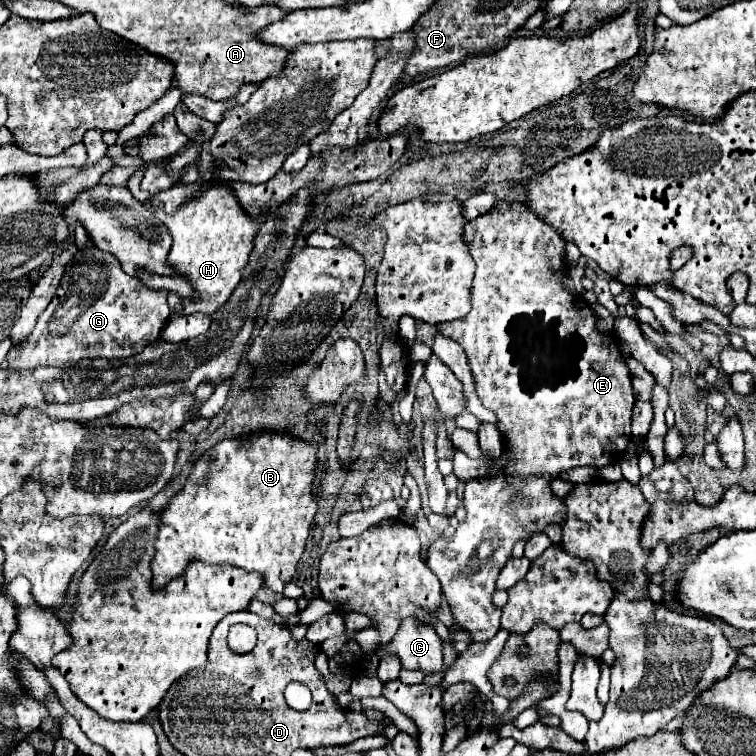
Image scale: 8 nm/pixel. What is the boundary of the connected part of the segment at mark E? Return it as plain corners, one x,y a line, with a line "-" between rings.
500,200
494,210
468,222
464,230
466,244
478,266
472,286
472,310
460,320
438,324
438,330
464,348
476,394
498,418
504,452
490,464
486,478
466,482
466,520
458,526
454,536
440,536
428,546
426,566
438,576
458,626
464,628
474,642
488,642
500,630
502,608
492,602
492,594
500,570
512,556
514,544
544,532
548,526
564,524
566,508
562,498
552,496
550,480
554,480
560,470
620,462
630,444
630,414
636,396
616,340
596,328
590,304
562,286
562,278
568,272
562,260
566,242
554,228
524,204
512,202
510,206
506,200

